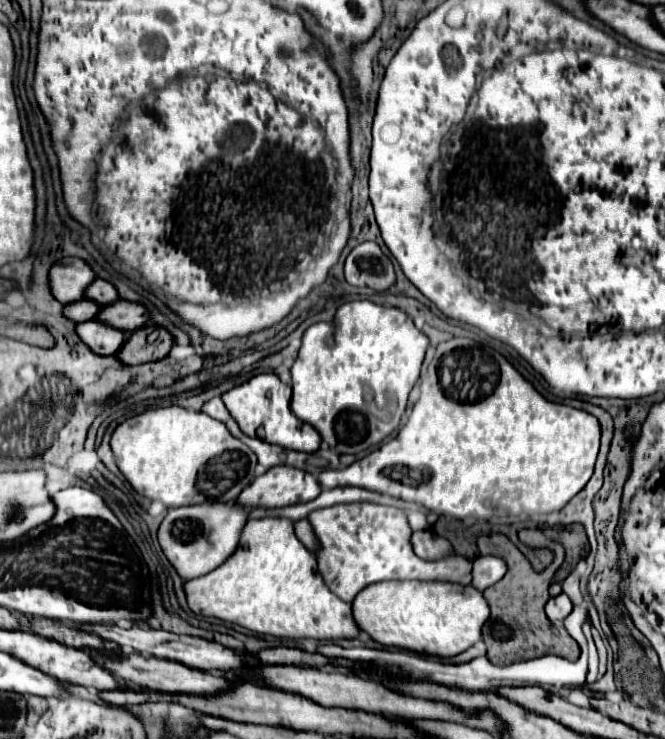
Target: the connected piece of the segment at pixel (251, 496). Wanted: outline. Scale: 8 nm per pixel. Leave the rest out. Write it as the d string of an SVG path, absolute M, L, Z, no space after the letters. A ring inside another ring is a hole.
M281 464L269 468L263 476L257 476L247 490L239 494L237 502L247 508L279 508L295 502L309 502L319 494L321 486L313 474Z

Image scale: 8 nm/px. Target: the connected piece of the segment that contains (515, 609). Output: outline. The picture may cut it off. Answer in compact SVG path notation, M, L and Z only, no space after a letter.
M497 536L495 554L507 562L507 574L483 594L491 606L491 618L483 626L483 640L487 644L487 656L493 664L513 664L517 660L529 660L543 654L557 654L569 660L579 658L579 644L569 636L565 626L553 626L545 616L545 604L549 600L549 584L553 572L535 572L529 560L519 548L505 536Z

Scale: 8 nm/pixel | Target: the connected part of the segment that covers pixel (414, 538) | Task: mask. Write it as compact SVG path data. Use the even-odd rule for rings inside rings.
M413 532L411 534L411 546L413 552L423 560L439 560L449 554L451 544L437 536L435 532Z

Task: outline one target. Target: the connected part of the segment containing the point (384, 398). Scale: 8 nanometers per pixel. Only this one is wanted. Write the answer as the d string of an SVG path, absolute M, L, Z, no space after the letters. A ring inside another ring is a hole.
M369 300L347 302L337 308L333 322L317 322L305 330L299 356L291 368L291 410L311 424L339 454L359 454L385 440L399 426L407 396L419 378L427 346L427 336L399 308L377 306Z

